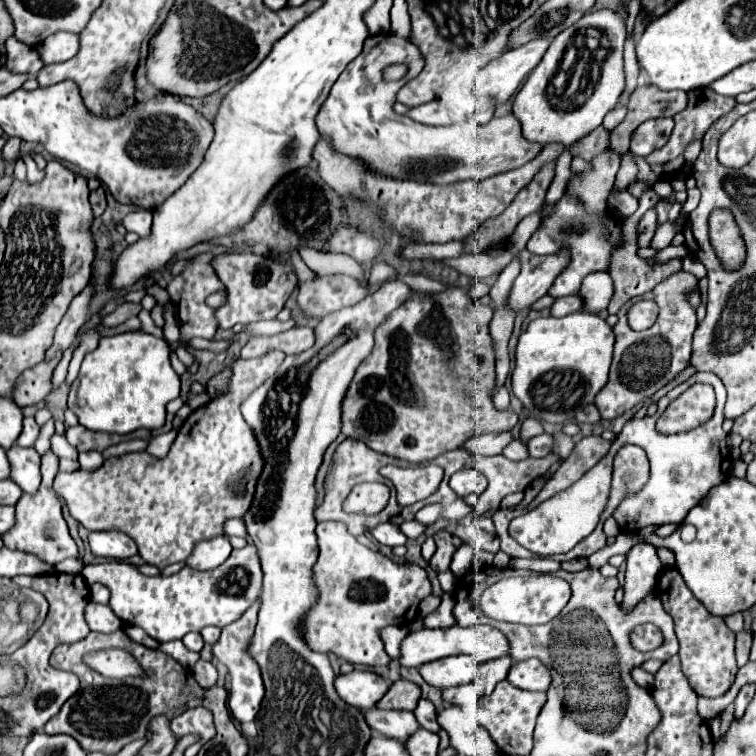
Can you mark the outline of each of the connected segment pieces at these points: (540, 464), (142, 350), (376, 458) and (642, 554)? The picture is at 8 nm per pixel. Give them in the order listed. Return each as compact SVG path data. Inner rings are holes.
M550 452L548 456L544 456L540 460L526 458L526 460L520 460L520 462L512 462L512 460L502 456L502 476L500 476L500 468L494 466L492 458L490 458L488 460L490 466L486 466L488 488L482 492L480 502L474 508L474 512L486 514L486 512L498 510L500 502L506 494L526 490L536 478L546 474L546 470L558 460L560 460L560 456L556 452Z
M140 330L100 338L100 346L86 354L80 374L72 382L68 408L88 430L130 434L138 428L162 428L166 404L178 394L180 376L170 366L170 344Z
M346 438L344 442L340 442L340 446L338 446L336 452L334 452L332 464L330 464L330 468L328 468L328 472L326 472L326 480L324 480L324 492L326 492L326 494L324 494L324 502L322 502L320 506L316 506L316 510L314 510L316 522L340 520L340 522L344 522L344 524L348 526L348 532L350 532L352 536L366 534L366 532L370 532L372 528L376 528L378 524L382 524L382 522L392 522L392 524L398 524L398 526L400 526L400 524L402 524L402 516L400 516L400 514L402 514L402 508L400 508L398 502L396 502L394 486L392 486L390 480L382 478L380 472L378 472L378 470L380 470L382 466L386 466L386 464L394 464L394 458L370 450L362 440ZM360 482L382 482L382 484L386 484L386 486L392 490L390 502L388 502L388 506L386 506L380 514L370 516L370 518L362 518L362 516L352 516L352 514L344 514L344 512L342 512L342 502L346 500L346 496L348 496L348 492L352 490L352 486L356 486L356 484L360 484Z
M636 544L626 554L626 594L622 606L634 608L640 598L650 594L660 576L660 570L662 564L658 564L656 548L650 544Z

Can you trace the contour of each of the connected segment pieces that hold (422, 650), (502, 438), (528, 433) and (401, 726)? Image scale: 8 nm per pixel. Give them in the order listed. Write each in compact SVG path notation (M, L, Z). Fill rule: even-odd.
M454 624L450 628L440 628L440 630L426 630L424 628L418 632L410 632L406 636L406 640L402 640L398 662L404 668L418 668L426 662L440 660L446 656L456 656L456 654L470 654L476 658L476 662L488 662L488 660L494 660L500 656L508 656L508 644L506 644L506 638L502 638L502 632L498 632L492 626L462 628L462 626Z
M502 432L502 434L482 434L482 436L470 438L460 448L468 450L474 456L496 456L496 454L500 454L504 450L504 446L508 442L512 442L512 436L508 432Z
M526 418L524 422L522 422L522 442L524 440L530 440L532 436L538 436L538 434L542 434L544 430L542 430L542 424L536 420L536 418Z
M372 708L364 714L364 718L374 732L378 732L386 738L400 740L400 742L404 742L412 732L416 732L420 728L414 712L406 712L406 710Z

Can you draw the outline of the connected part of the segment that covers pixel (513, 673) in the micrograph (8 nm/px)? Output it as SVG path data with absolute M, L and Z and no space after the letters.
M536 658L516 662L512 664L508 672L508 682L522 690L534 690L534 692L546 692L550 686L550 670Z

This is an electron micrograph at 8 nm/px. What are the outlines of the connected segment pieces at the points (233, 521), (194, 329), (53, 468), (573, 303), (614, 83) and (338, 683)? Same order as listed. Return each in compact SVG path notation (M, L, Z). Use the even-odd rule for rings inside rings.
M230 518L230 520L226 520L224 532L226 532L226 536L242 536L242 538L246 538L244 520L242 518Z
M200 254L196 258L192 258L192 264L180 276L174 276L168 284L168 294L172 298L172 304L174 304L176 316L178 316L178 324L180 324L180 334L182 334L182 340L186 340L186 342L190 342L196 336L212 340L218 330L218 322L214 318L216 310L206 304L206 298L214 292L224 292L226 288L218 280L216 272L210 268L210 260L212 260L212 254Z
M48 450L42 456L42 484L34 494L22 494L22 498L16 504L16 522L14 528L10 528L6 534L2 534L4 546L10 550L22 550L22 552L32 552L36 554L40 560L48 562L48 564L58 564L66 558L76 558L82 560L78 554L78 546L74 542L74 538L68 534L68 526L66 520L62 518L62 504L58 500L58 496L52 490L52 480L58 474L58 456Z
M562 296L556 298L554 304L550 306L550 314L552 316L566 316L572 312L578 312L582 308L582 300L578 296Z
M612 10L588 12L578 24L560 32L514 98L514 116L522 124L522 134L542 146L560 142L570 148L578 138L598 128L626 88L624 40L624 18ZM568 46L572 46L570 60L566 60Z
M352 670L350 674L336 676L334 688L346 704L368 710L378 704L390 684L372 670Z

